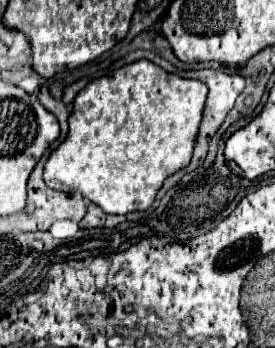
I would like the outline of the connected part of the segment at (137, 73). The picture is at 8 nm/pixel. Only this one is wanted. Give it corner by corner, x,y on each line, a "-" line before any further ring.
140,59
140,61
134,61
130,65
124,65
120,69
116,69
112,75
104,75
104,77
98,77
94,79
92,83
88,83
74,99
74,107
72,107
72,113
68,117
68,137
56,147
52,149
46,165
44,165
44,183
52,189
58,189
58,191
64,191
64,193
82,193
82,197
90,199
92,203
100,205
106,213
130,213
130,211
144,211
152,205
154,197
156,197
156,191
162,187
164,179
172,173
176,173
178,169
186,167
190,163
190,157
192,157
192,149
194,149
194,141
196,141
196,135
198,135
198,127
200,127
200,119
202,119
202,111
204,111
204,103
206,103
206,95
208,95
208,89
202,81
196,81
196,79
184,79
184,77
178,77
174,73
168,73
164,71
162,67
158,67
156,63
148,61
148,59

